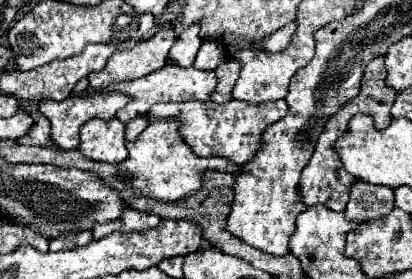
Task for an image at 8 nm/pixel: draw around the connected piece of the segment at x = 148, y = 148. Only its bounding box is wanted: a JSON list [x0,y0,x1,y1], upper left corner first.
[120,120,240,202]

